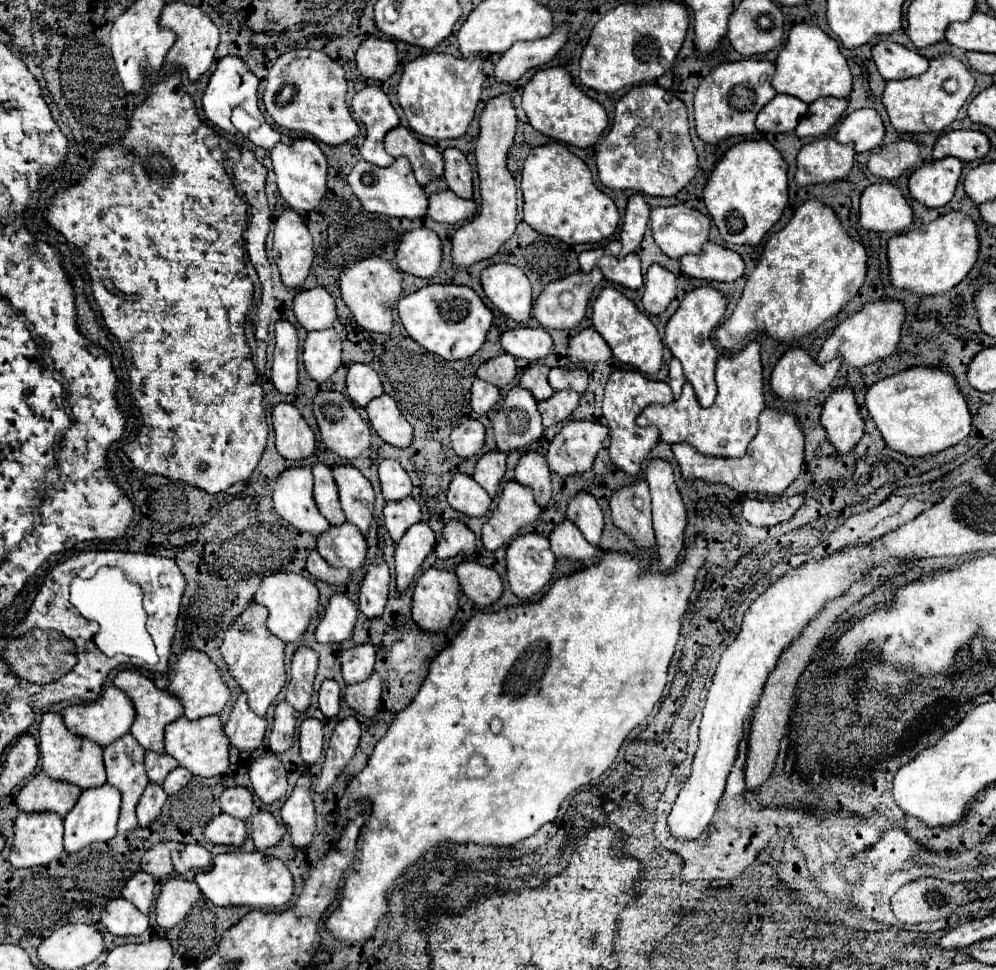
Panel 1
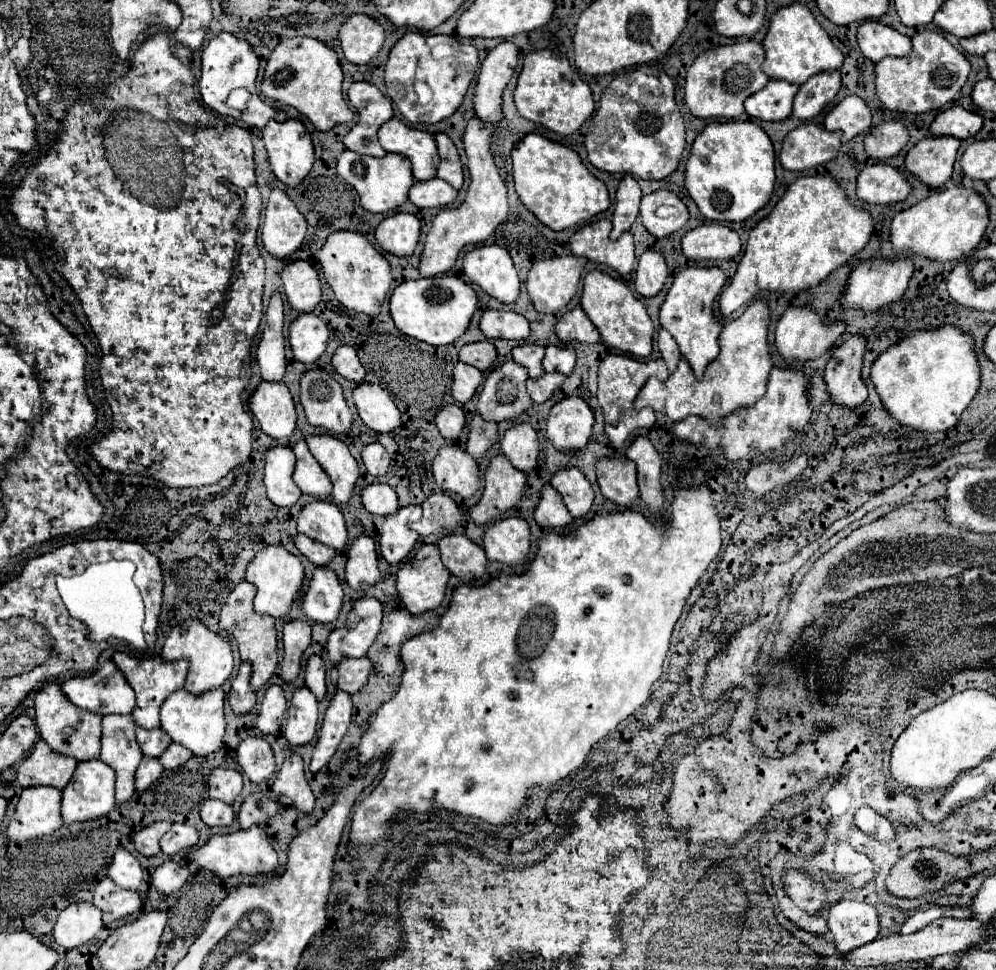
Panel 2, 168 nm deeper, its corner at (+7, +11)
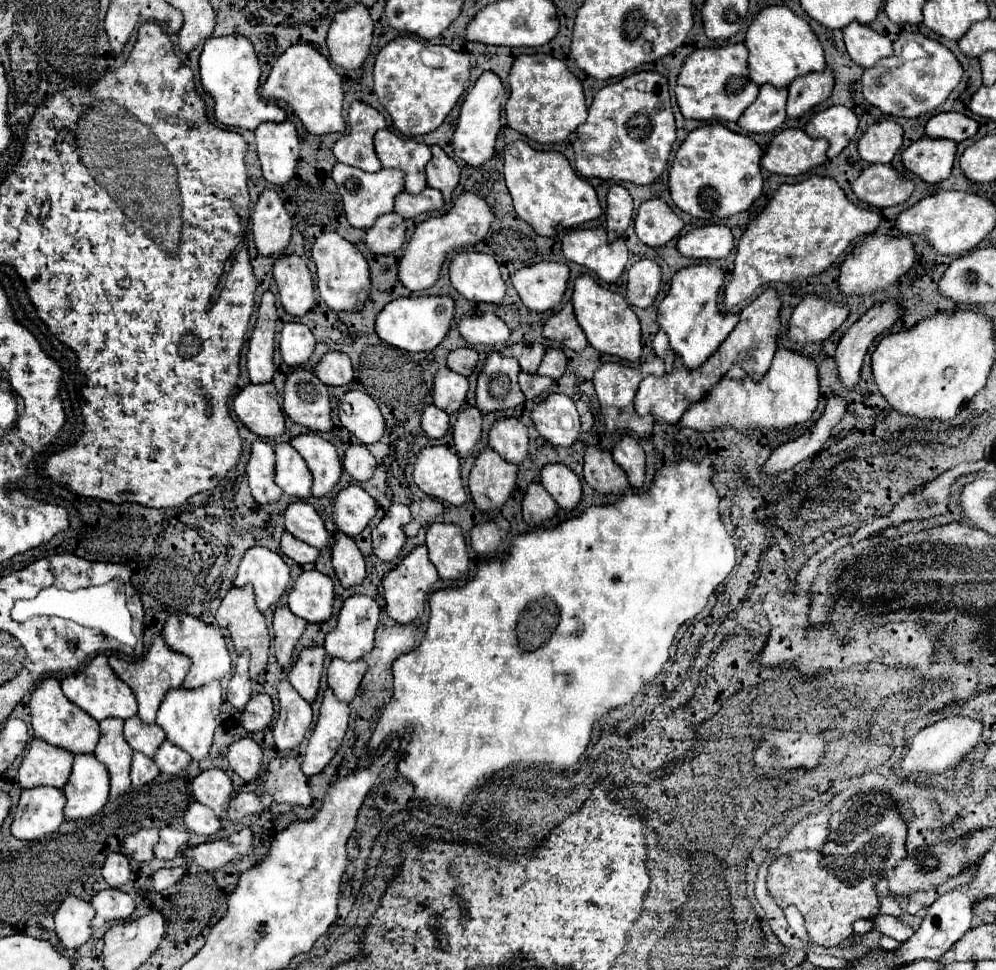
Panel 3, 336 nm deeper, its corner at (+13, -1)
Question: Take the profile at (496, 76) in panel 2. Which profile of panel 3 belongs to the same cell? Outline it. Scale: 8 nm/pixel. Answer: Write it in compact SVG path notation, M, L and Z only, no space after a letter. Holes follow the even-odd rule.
M486 71L478 77L476 85L468 91L466 99L462 101L458 125L452 137L452 147L454 147L454 153L472 167L482 167L486 161L494 157L494 143L500 131L500 105L502 105L504 93L506 91L500 77L492 71Z

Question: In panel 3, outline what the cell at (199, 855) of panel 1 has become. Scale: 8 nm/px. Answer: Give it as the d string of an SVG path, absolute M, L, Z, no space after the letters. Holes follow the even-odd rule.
M164 827L160 829L160 841L154 845L154 855L158 859L172 861L186 849L186 845L188 845L188 831Z

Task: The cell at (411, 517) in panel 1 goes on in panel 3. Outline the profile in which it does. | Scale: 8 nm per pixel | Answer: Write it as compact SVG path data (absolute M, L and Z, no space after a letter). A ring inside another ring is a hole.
M358 485L344 487L332 501L332 519L338 531L358 535L376 513L376 501Z

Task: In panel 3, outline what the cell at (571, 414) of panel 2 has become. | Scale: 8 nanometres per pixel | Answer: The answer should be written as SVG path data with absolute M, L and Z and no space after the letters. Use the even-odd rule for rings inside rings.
M552 393L530 409L536 431L556 447L570 447L580 433L580 415L568 395Z

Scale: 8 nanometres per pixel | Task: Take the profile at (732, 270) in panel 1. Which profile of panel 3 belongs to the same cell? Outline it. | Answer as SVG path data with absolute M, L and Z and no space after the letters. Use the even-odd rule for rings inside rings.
M706 225L680 237L678 251L692 259L724 259L732 251L732 241L726 225Z

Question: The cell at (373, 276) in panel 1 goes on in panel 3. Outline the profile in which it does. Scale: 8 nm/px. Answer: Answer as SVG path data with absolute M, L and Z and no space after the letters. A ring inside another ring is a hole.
M324 233L316 239L312 259L318 273L318 291L322 301L334 311L352 311L358 303L364 303L370 295L370 271L362 253L338 233Z

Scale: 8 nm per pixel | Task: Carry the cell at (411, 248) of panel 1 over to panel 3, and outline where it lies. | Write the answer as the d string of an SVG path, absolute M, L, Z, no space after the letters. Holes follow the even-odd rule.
M398 213L380 215L378 221L366 229L366 247L372 253L394 253L404 243L406 225Z

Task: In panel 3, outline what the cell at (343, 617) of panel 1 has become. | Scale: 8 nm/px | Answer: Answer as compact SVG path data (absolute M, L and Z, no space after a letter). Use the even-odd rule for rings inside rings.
M310 569L304 571L288 591L288 607L308 623L324 623L332 615L334 583L328 575Z

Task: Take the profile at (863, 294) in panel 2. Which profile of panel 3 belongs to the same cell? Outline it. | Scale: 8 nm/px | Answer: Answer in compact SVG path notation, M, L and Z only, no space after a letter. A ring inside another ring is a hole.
M870 233L852 249L852 253L846 255L840 267L840 291L846 297L856 293L872 295L878 289L884 289L886 285L898 281L898 277L902 277L904 273L908 273L914 259L916 259L914 243L908 237L888 237L888 235Z

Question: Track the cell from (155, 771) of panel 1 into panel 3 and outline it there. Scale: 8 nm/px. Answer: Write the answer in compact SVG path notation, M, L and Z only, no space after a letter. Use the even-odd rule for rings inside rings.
M138 715L124 721L124 737L134 751L140 751L148 757L156 753L156 749L164 743L166 733L160 725L144 723Z

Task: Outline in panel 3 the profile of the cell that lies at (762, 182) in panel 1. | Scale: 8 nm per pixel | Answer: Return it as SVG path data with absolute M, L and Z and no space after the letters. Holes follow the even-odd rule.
M722 123L702 125L690 131L686 141L676 151L676 159L670 167L670 177L668 177L670 197L678 209L690 213L696 219L706 219L706 221L714 221L716 217L730 217L740 211L746 211L756 201L756 197L760 197L762 193L760 157L762 157L760 145L748 135L734 133L726 129Z

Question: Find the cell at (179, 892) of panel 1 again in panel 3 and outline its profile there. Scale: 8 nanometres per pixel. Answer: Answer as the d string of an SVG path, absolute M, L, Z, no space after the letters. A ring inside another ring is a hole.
M180 865L180 867L164 867L164 869L156 871L154 873L154 879L152 879L154 881L154 889L156 891L162 891L162 889L178 883L184 873L186 873L186 867L184 865Z

